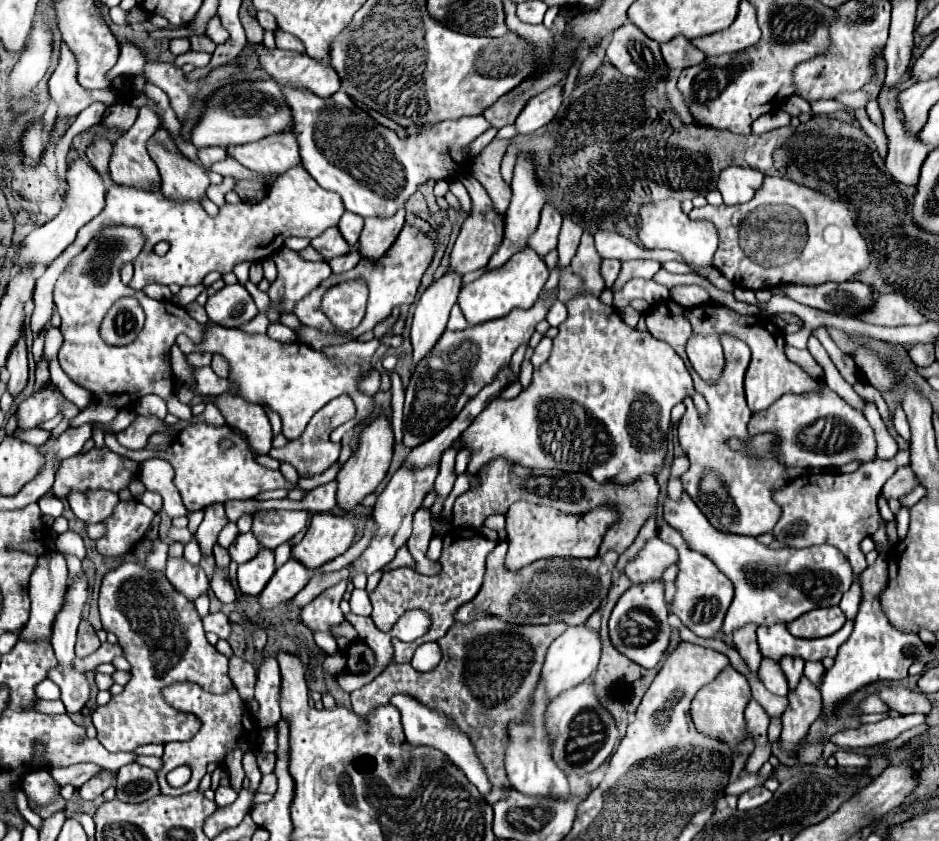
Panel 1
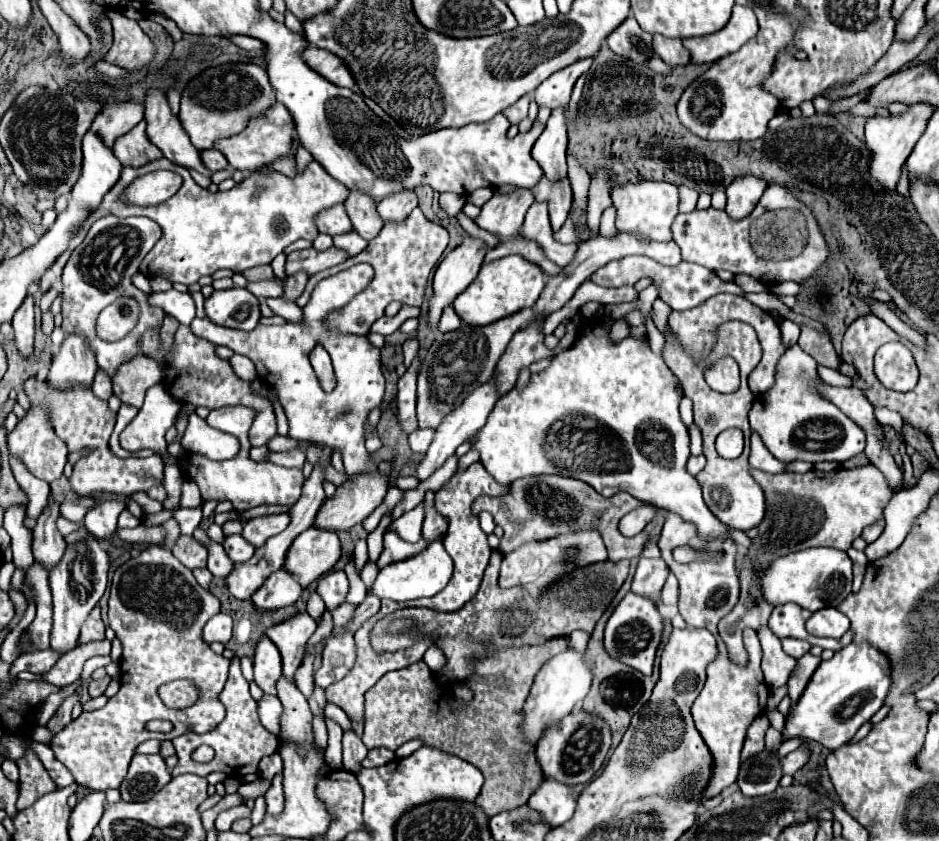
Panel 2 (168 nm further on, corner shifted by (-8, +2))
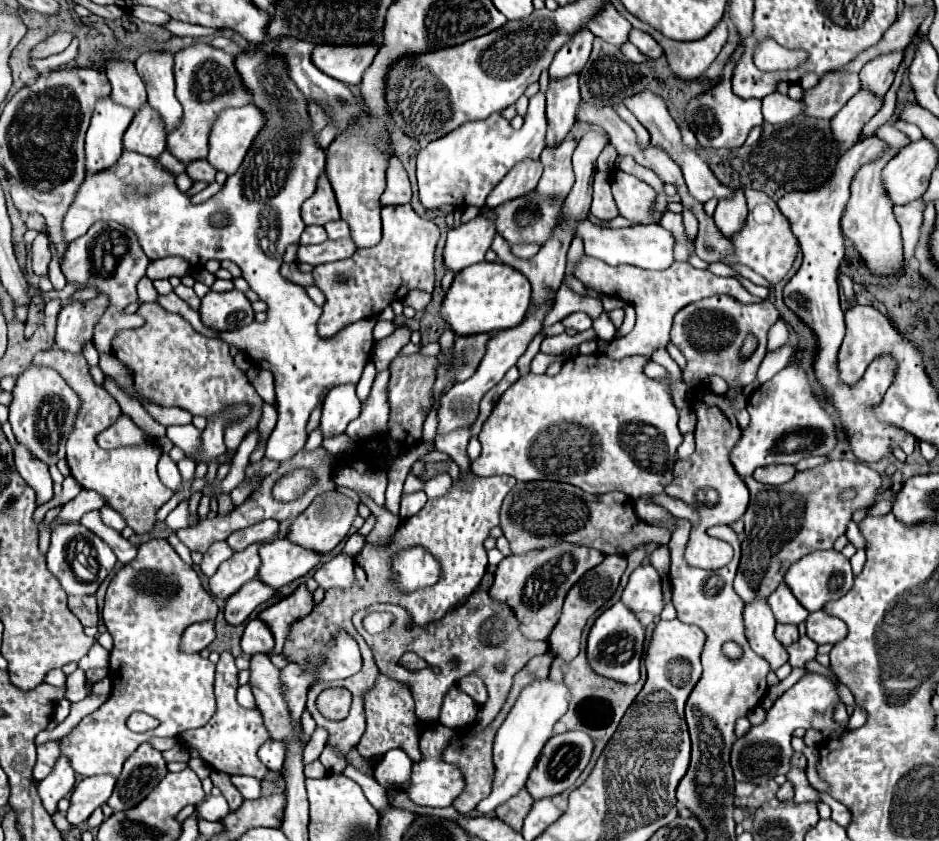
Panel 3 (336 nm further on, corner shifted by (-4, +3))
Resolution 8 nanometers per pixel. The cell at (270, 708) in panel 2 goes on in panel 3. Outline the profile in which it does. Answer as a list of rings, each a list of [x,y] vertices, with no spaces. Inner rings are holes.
[[[241,686],[237,690],[237,702],[245,708],[255,708],[255,698],[253,698],[253,692],[249,686]]]

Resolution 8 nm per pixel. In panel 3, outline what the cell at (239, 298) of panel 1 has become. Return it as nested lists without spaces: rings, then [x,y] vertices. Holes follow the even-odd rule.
[[[239,290],[207,292],[205,298],[201,300],[199,314],[201,322],[217,332],[229,332],[249,326],[255,316],[251,302]]]

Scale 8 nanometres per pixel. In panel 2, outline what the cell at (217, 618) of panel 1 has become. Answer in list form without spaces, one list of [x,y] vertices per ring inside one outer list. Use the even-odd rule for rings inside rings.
[[[217,613],[215,617],[211,617],[203,629],[203,639],[207,643],[213,641],[221,641],[227,643],[231,639],[231,631],[233,631],[233,619],[225,613]]]

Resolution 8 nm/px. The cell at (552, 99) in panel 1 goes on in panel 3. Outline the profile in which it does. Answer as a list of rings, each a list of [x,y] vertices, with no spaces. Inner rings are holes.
[[[581,28],[563,48],[557,52],[555,60],[549,66],[549,78],[559,80],[563,76],[569,76],[573,72],[579,72],[585,62],[589,60],[591,54],[591,44],[593,44],[593,34],[587,28]]]

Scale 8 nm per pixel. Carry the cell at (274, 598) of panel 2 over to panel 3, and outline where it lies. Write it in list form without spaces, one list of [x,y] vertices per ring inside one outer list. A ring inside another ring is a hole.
[[[253,578],[247,584],[243,584],[243,588],[239,588],[239,592],[235,592],[235,596],[227,598],[225,604],[225,620],[231,626],[241,624],[243,620],[249,618],[249,614],[261,606],[261,602],[267,602],[271,596],[275,594],[273,588],[269,588],[267,584],[263,584],[261,580]]]

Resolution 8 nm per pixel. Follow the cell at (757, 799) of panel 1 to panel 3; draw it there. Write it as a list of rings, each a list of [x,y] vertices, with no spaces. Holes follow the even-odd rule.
[[[807,672],[793,688],[789,688],[783,696],[775,700],[775,704],[767,710],[765,722],[751,726],[745,736],[735,740],[731,750],[731,766],[735,772],[735,780],[767,784],[777,774],[787,774],[791,770],[791,736],[797,728],[815,728],[825,738],[839,738],[843,728],[833,722],[833,708],[839,702],[835,684],[821,674]]]

